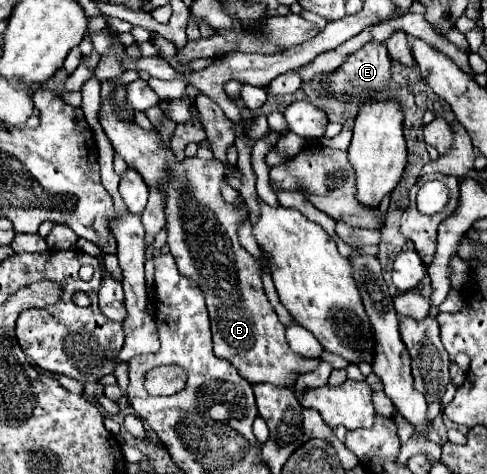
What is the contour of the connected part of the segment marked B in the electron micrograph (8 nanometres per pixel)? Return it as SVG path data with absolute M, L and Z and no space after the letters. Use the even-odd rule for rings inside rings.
M102 100L98 118L116 154L128 168L136 170L144 182L164 196L164 216L170 254L182 276L198 284L210 312L214 354L236 366L250 384L268 382L280 388L294 386L300 374L312 372L318 360L304 358L288 346L284 326L278 320L262 286L258 260L238 242L238 228L248 218L248 210L228 204L220 194L224 164L216 158L178 160L170 146L164 146L156 130L144 130L134 122L124 122L116 114L116 100Z

